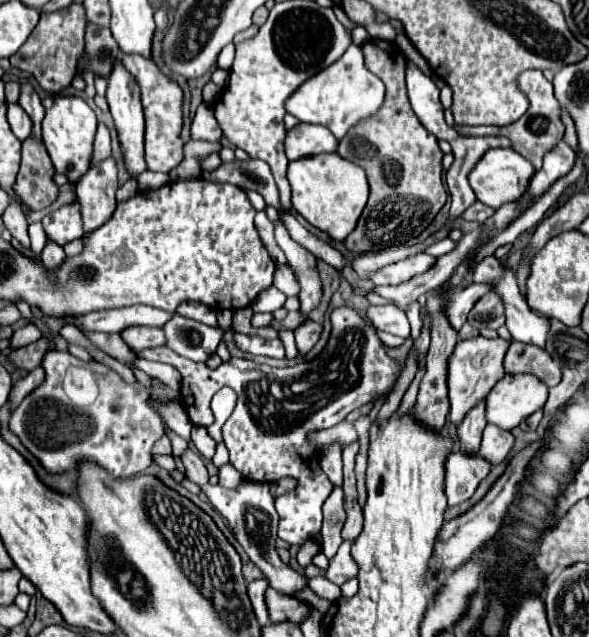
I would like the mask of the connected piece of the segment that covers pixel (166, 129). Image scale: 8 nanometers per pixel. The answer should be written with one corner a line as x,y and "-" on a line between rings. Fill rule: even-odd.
123,55
121,61
141,85
141,101
145,111
145,161
149,163
149,171
169,173
183,159
183,141
179,139
181,125
183,125
181,119
183,93
179,85
167,79
151,59
143,55

